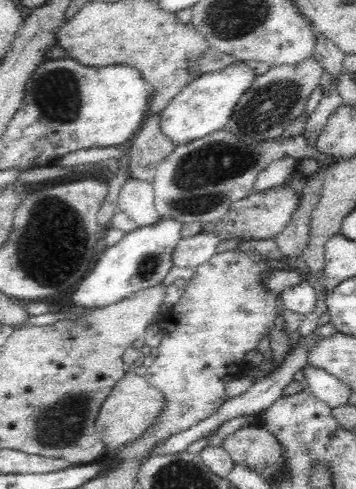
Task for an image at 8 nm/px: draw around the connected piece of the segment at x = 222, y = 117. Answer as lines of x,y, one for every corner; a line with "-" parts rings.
236,61
219,71
209,72
191,80
168,102
160,112
160,129
176,145
188,144
196,138
204,138
228,124
234,106
240,96
250,88
256,78
252,63

